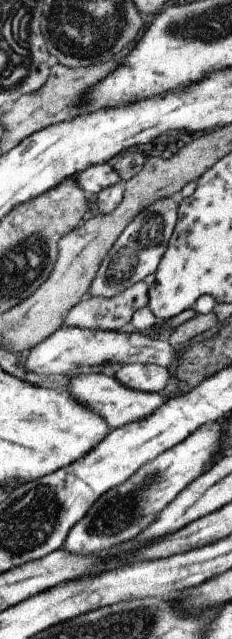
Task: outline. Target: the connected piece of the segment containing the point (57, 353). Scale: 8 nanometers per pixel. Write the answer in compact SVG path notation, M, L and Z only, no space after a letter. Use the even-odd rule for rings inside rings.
M63 325L49 338L34 346L22 356L21 363L27 371L45 376L55 374L69 374L77 368L97 368L105 364L153 363L173 370L176 365L175 350L167 337L155 336L148 332L135 330L133 333L125 331L104 331L76 326Z

